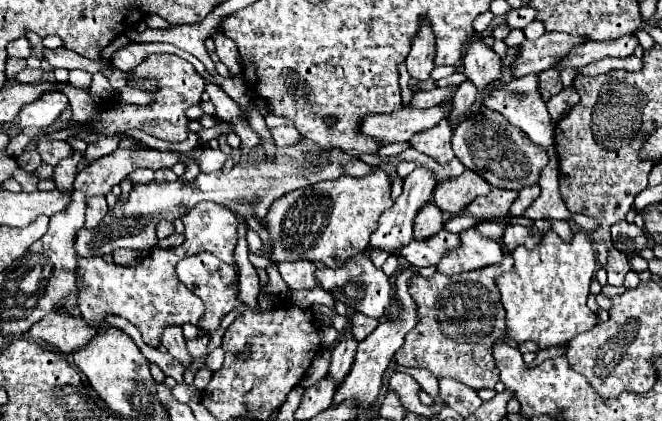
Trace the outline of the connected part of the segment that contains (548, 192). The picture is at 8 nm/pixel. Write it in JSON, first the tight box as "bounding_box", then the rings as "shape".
{"bounding_box":[521,146,571,220],"shape":[[[554,146],[547,149],[549,154],[549,164],[541,170],[539,186],[541,186],[541,196],[521,214],[529,220],[539,220],[539,218],[553,218],[553,220],[569,220],[571,212],[567,210],[561,194],[559,194],[559,168],[557,168],[557,153]]]}

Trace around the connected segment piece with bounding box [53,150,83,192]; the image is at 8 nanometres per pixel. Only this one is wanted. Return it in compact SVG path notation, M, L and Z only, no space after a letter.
M73 150L71 156L67 156L65 160L61 160L57 166L55 166L55 184L59 190L63 192L71 192L73 190L73 178L75 178L75 168L77 168L77 162L81 160L83 152L77 152Z

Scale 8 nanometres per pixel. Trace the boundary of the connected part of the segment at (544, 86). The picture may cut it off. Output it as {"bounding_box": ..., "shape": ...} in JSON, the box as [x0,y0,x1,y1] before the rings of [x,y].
{"bounding_box":[539,68,563,100],"shape":[[[551,68],[551,70],[545,70],[539,74],[539,92],[541,92],[543,100],[549,100],[551,96],[559,94],[561,90],[563,90],[563,82],[561,82],[559,70]]]}

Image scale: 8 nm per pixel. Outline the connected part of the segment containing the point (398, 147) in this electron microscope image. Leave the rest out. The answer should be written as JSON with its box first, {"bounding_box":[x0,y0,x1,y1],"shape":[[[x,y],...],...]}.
{"bounding_box":[378,142,411,156],"shape":[[[409,142],[394,143],[381,147],[378,154],[379,156],[392,156],[405,151],[405,149],[409,148],[410,146],[411,144],[409,144]]]}

